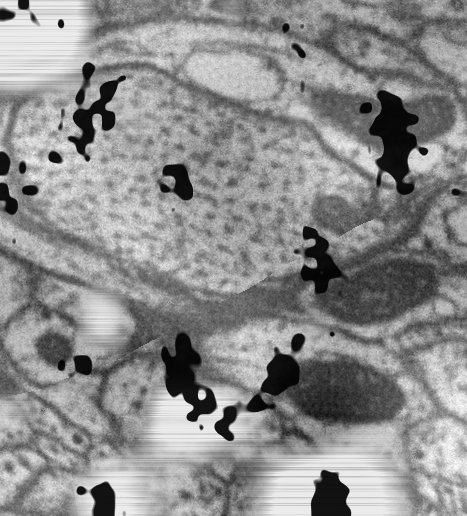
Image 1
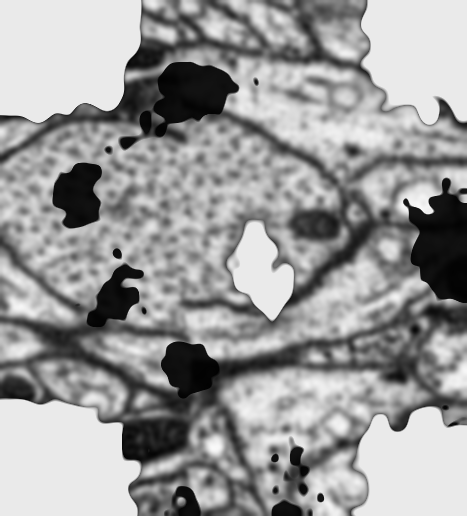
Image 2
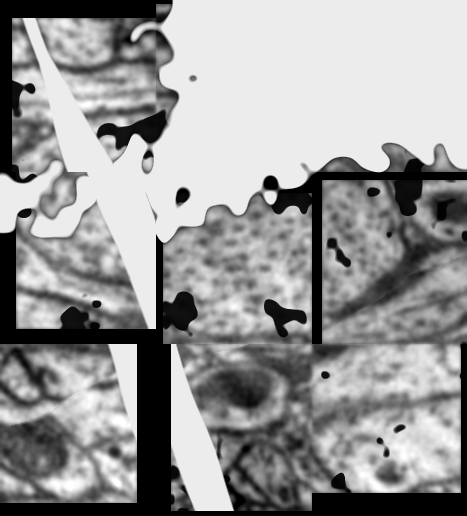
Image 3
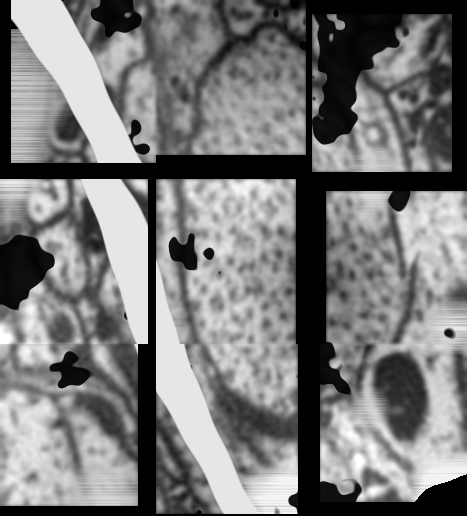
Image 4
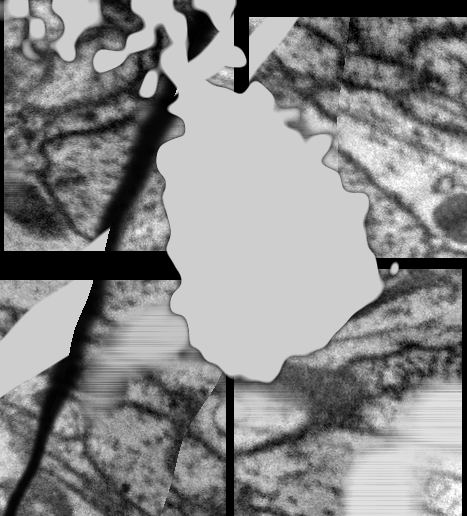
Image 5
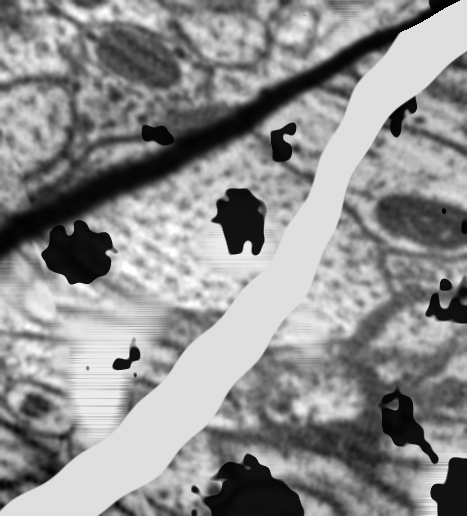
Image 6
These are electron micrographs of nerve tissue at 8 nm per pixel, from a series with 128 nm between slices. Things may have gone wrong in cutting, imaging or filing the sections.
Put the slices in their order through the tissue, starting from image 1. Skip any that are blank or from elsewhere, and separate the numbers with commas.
1, 2, 3, 4, 5, 6

